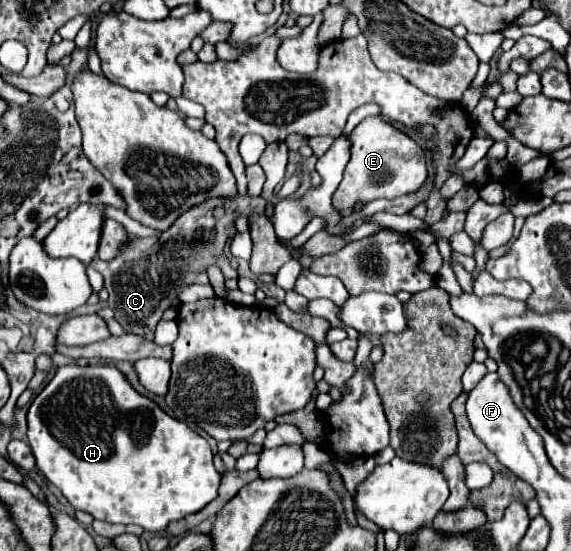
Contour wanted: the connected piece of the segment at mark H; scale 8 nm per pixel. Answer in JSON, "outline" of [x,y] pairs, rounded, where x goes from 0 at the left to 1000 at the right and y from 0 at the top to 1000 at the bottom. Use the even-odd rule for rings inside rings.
{"outline":[[[117,661],[117,664],[103,664],[96,672],[96,682],[86,690],[86,697],[58,722],[51,748],[47,748],[47,795],[51,795],[51,809],[58,813],[58,828],[65,835],[68,853],[82,864],[86,875],[93,875],[110,900],[124,911],[124,918],[131,926],[145,926],[156,929],[166,944],[180,944],[180,947],[194,947],[194,951],[233,951],[233,947],[250,947],[243,951],[250,962],[261,966],[289,966],[292,951],[303,944],[317,944],[331,933],[349,929],[352,922],[359,922],[370,907],[380,904],[380,886],[384,886],[384,871],[387,864],[380,860],[380,853],[373,849],[373,820],[363,806],[359,795],[352,795],[342,780],[335,780],[324,766],[299,759],[296,751],[289,751],[268,726],[247,719],[219,686],[219,679],[198,664],[198,661],[156,661],[156,664],[135,664],[135,661]]]}

